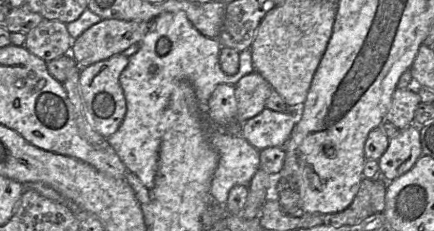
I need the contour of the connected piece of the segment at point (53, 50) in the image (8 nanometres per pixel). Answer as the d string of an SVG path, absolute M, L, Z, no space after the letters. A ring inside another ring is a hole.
M43 19L26 34L24 47L45 62L70 54L73 39L66 24Z

